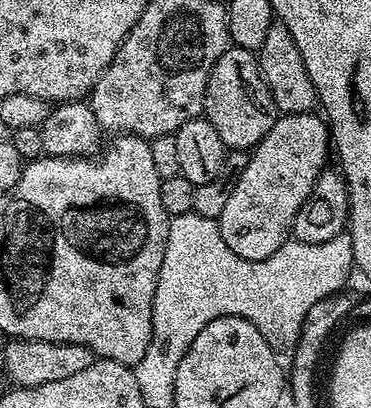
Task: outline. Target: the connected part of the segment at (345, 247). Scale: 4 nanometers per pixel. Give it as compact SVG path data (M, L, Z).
M188 212L173 218L158 272L158 286L154 292L154 332L150 336L147 355L156 361L156 371L164 385L174 387L176 371L186 354L188 343L210 321L218 317L244 317L259 329L271 343L283 341L293 346L299 340L299 333L312 307L337 294L346 281L350 269L355 268L354 248L349 236L334 237L323 245L309 245L303 241L287 240L286 244L262 261L249 261L227 250L218 230L218 222Z

